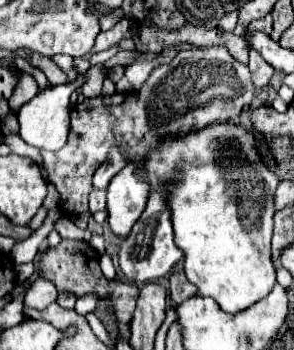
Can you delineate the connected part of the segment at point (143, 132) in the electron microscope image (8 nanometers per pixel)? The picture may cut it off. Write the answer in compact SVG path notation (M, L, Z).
M200 47L180 51L170 63L152 69L150 77L134 93L84 99L72 109L70 137L62 151L50 156L49 151L41 152L43 167L60 193L60 209L70 217L88 211L94 171L106 163L110 147L122 147L128 161L136 155L144 157L146 149L158 145L158 137L182 137L182 133L236 119L242 107L252 103L254 93L256 87L248 67L232 59L226 47Z

